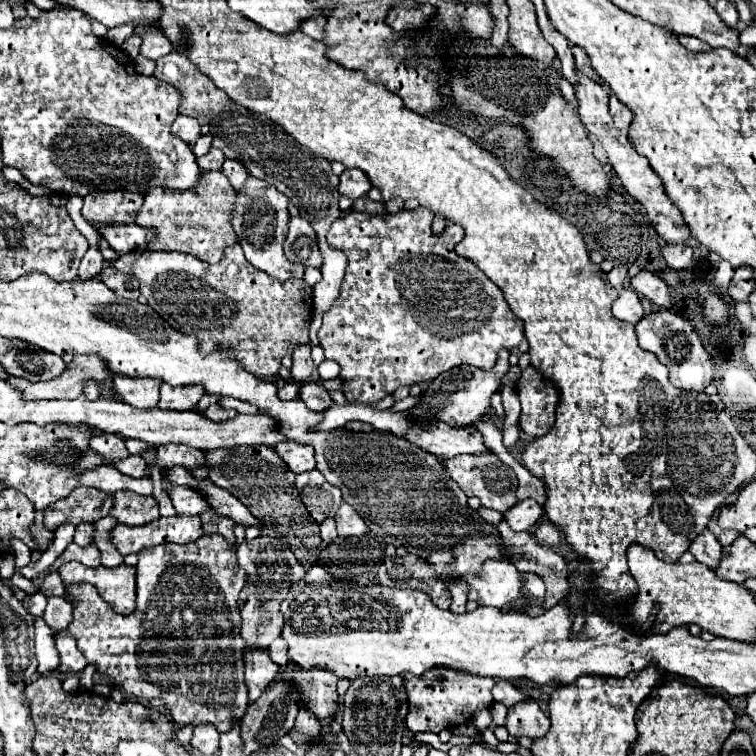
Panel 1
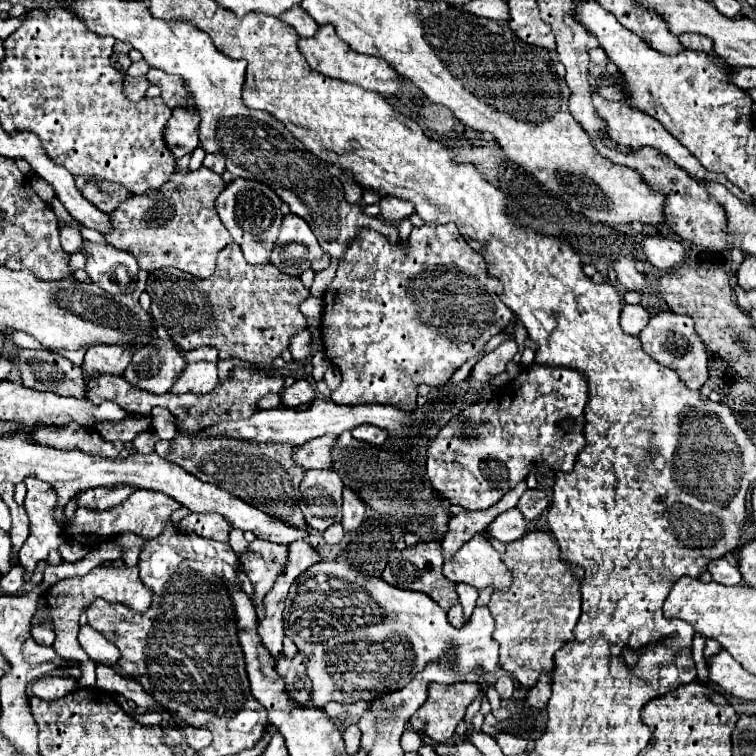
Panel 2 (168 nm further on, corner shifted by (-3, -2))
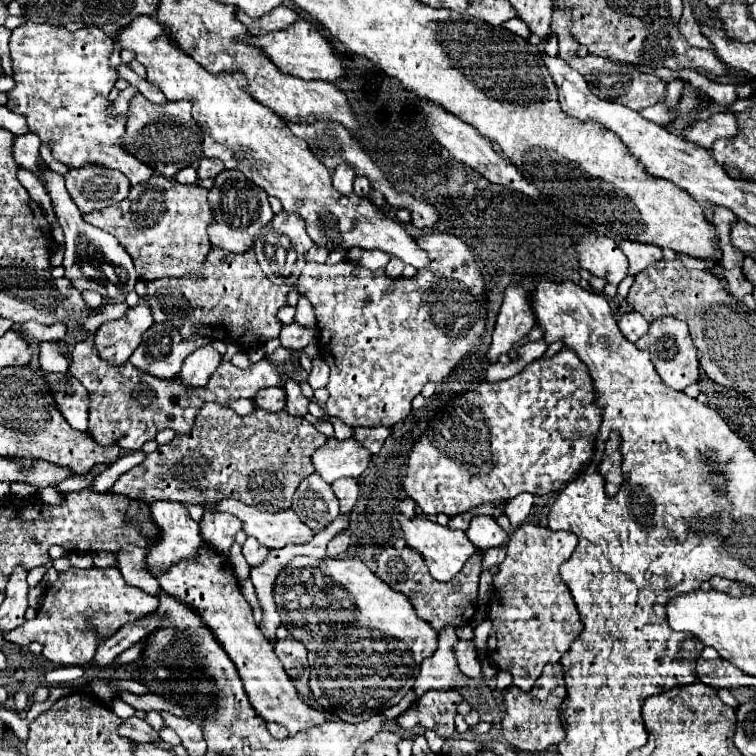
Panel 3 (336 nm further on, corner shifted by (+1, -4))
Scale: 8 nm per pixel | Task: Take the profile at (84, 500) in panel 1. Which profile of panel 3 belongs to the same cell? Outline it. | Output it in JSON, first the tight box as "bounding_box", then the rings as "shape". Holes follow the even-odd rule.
{"bounding_box":[112,403,326,511],"shape":[[[206,403],[196,417],[196,423],[188,435],[176,435],[170,443],[160,445],[154,453],[146,455],[146,459],[134,469],[120,475],[114,483],[112,493],[128,495],[132,499],[140,499],[146,503],[154,501],[180,501],[186,505],[198,505],[204,499],[208,503],[216,503],[216,499],[234,497],[246,505],[258,507],[260,511],[284,511],[290,509],[296,487],[304,477],[312,471],[310,457],[312,453],[326,443],[326,435],[322,435],[310,421],[304,417],[292,417],[286,411],[270,413],[264,409],[254,411],[252,415],[238,415],[232,409],[220,407],[216,403]]]}

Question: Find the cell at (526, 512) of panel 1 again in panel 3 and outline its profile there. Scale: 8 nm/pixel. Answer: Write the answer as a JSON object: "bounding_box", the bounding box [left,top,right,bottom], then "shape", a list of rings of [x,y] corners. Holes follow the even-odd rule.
{"bounding_box":[466,515,508,549],"shape":[[[484,515],[472,519],[466,535],[480,549],[500,547],[508,541],[508,533],[496,523],[496,519],[494,517],[484,517]]]}

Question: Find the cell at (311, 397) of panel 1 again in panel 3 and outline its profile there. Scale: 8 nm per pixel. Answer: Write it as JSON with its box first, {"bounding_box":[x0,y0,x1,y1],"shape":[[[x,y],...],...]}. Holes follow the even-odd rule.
{"bounding_box":[254,387,286,413],"shape":[[[268,387],[264,391],[258,391],[254,403],[264,411],[272,411],[272,413],[282,411],[286,409],[286,391],[282,387]]]}

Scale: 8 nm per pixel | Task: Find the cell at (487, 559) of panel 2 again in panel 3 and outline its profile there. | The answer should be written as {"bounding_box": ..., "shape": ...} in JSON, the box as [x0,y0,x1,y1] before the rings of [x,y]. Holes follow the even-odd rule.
{"bounding_box":[400,515,480,581],"shape":[[[400,515],[400,525],[404,531],[404,539],[406,545],[420,551],[420,555],[424,557],[424,561],[428,563],[428,569],[432,573],[434,579],[438,581],[450,581],[454,579],[462,567],[472,559],[472,555],[476,555],[480,549],[466,537],[464,531],[452,531],[448,527],[442,527],[436,521],[424,519],[424,517],[414,517],[414,519],[406,519],[404,515]]]}

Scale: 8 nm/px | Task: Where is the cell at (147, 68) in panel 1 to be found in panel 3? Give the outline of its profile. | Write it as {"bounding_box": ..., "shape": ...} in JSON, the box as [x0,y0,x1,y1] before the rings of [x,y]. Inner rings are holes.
{"bounding_box":[124,95,202,179],"shape":[[[136,95],[130,101],[124,145],[140,161],[154,167],[160,175],[172,179],[180,169],[196,165],[202,157],[202,139],[196,121],[190,115],[192,105],[188,101],[170,101],[166,105],[150,103],[144,95]]]}

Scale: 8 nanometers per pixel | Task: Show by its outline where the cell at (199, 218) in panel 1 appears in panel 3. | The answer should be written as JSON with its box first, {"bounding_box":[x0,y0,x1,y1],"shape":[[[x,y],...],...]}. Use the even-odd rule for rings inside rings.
{"bounding_box":[84,175,214,281],"shape":[[[156,175],[148,183],[132,187],[124,201],[84,215],[84,221],[108,231],[122,243],[134,261],[138,279],[152,281],[160,277],[182,277],[200,273],[212,249],[208,225],[214,217],[206,197],[208,189],[198,183],[182,185],[176,179]]]}

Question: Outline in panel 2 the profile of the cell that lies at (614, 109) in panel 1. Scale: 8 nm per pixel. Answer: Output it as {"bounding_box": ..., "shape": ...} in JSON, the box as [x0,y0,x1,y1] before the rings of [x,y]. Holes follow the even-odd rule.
{"bounding_box":[592,93,752,201],"shape":[[[594,93],[594,95],[592,95],[592,105],[594,105],[596,115],[606,123],[606,133],[610,135],[610,139],[612,139],[614,143],[618,143],[618,145],[622,145],[622,147],[630,147],[630,149],[654,147],[654,149],[658,149],[662,155],[666,155],[668,159],[672,159],[672,161],[674,161],[680,169],[684,169],[690,177],[694,177],[694,179],[698,179],[698,181],[706,181],[706,183],[710,183],[710,181],[722,183],[722,185],[726,185],[736,197],[740,197],[742,201],[744,201],[744,199],[746,199],[746,201],[752,199],[750,195],[746,195],[746,193],[742,193],[740,189],[732,187],[730,181],[728,181],[722,173],[710,173],[710,171],[706,171],[706,169],[700,165],[700,161],[696,161],[696,157],[692,157],[692,153],[690,153],[684,145],[680,145],[680,141],[674,139],[654,117],[646,115],[646,113],[640,111],[640,109],[632,109],[632,105],[628,105],[628,101],[608,101],[608,99],[604,99],[604,97],[600,97],[600,95]]]}

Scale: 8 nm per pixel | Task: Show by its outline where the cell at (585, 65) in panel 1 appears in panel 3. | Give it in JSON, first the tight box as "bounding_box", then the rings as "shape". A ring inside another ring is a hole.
{"bounding_box":[570,55,666,111],"shape":[[[596,55],[576,57],[576,59],[572,59],[570,67],[584,75],[584,79],[586,79],[586,83],[588,83],[588,87],[590,87],[590,91],[594,95],[600,95],[600,99],[608,99],[612,103],[626,105],[626,107],[630,107],[634,111],[656,105],[658,101],[664,99],[664,93],[666,93],[666,83],[662,79],[658,79],[654,75],[640,73],[638,69],[628,67],[628,65],[612,63],[612,61],[604,59],[604,57],[596,57]]]}

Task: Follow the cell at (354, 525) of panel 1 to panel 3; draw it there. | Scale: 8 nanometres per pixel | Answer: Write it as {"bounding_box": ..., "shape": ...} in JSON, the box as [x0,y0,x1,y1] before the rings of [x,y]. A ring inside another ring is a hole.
{"bounding_box":[332,477,358,515],"shape":[[[344,477],[332,483],[332,489],[336,493],[336,497],[340,499],[340,513],[348,515],[358,499],[358,479],[354,477]]]}

